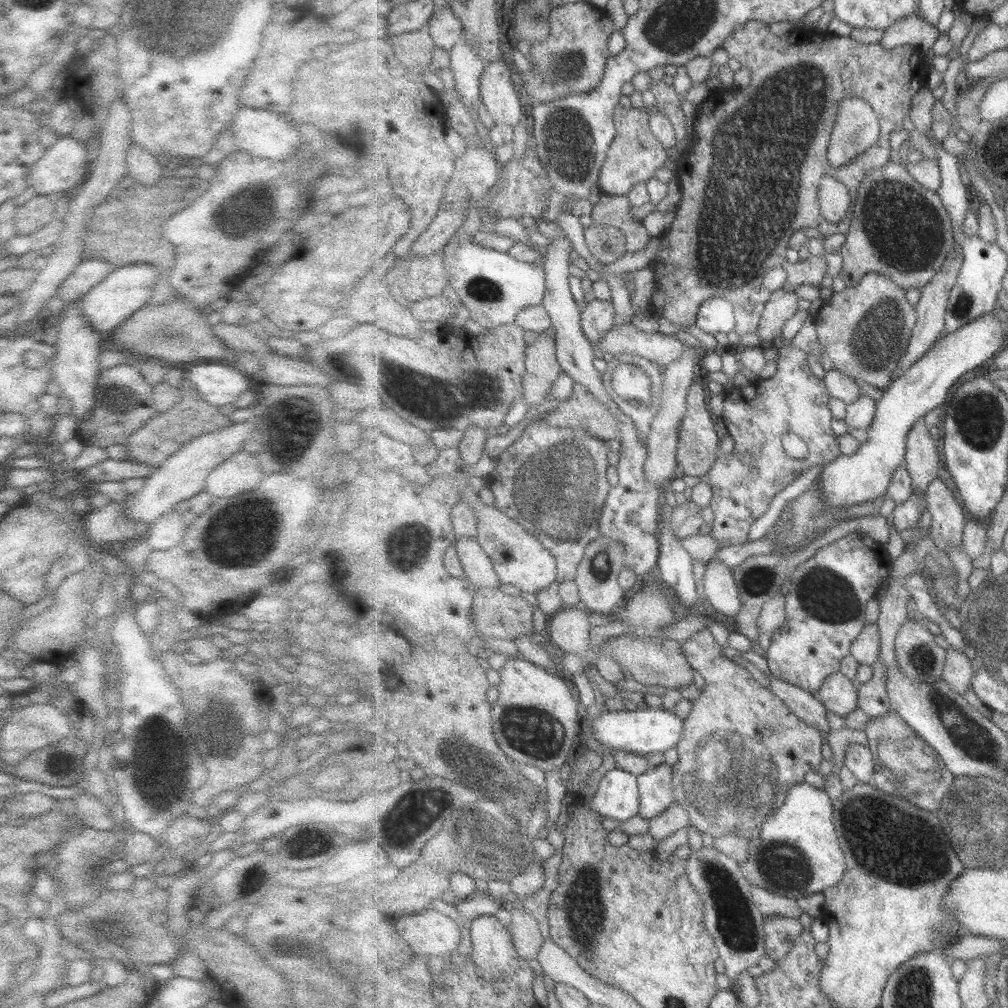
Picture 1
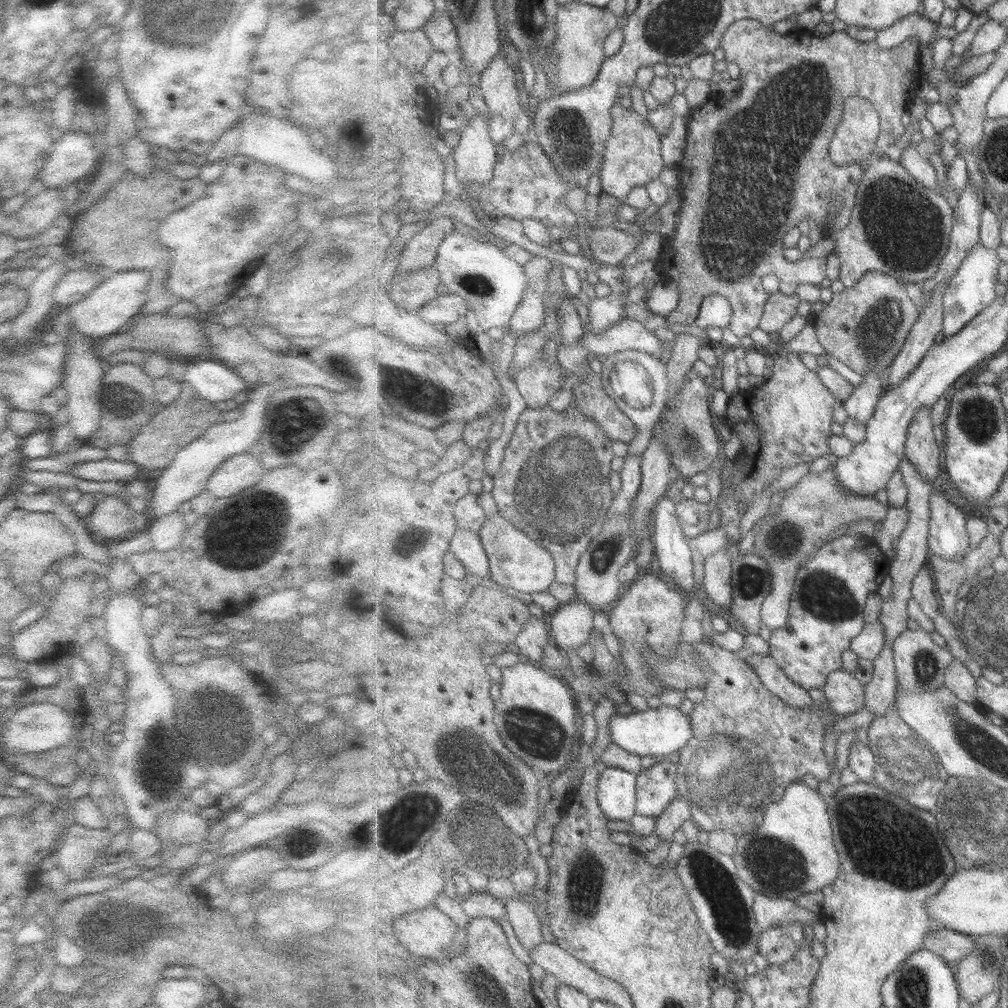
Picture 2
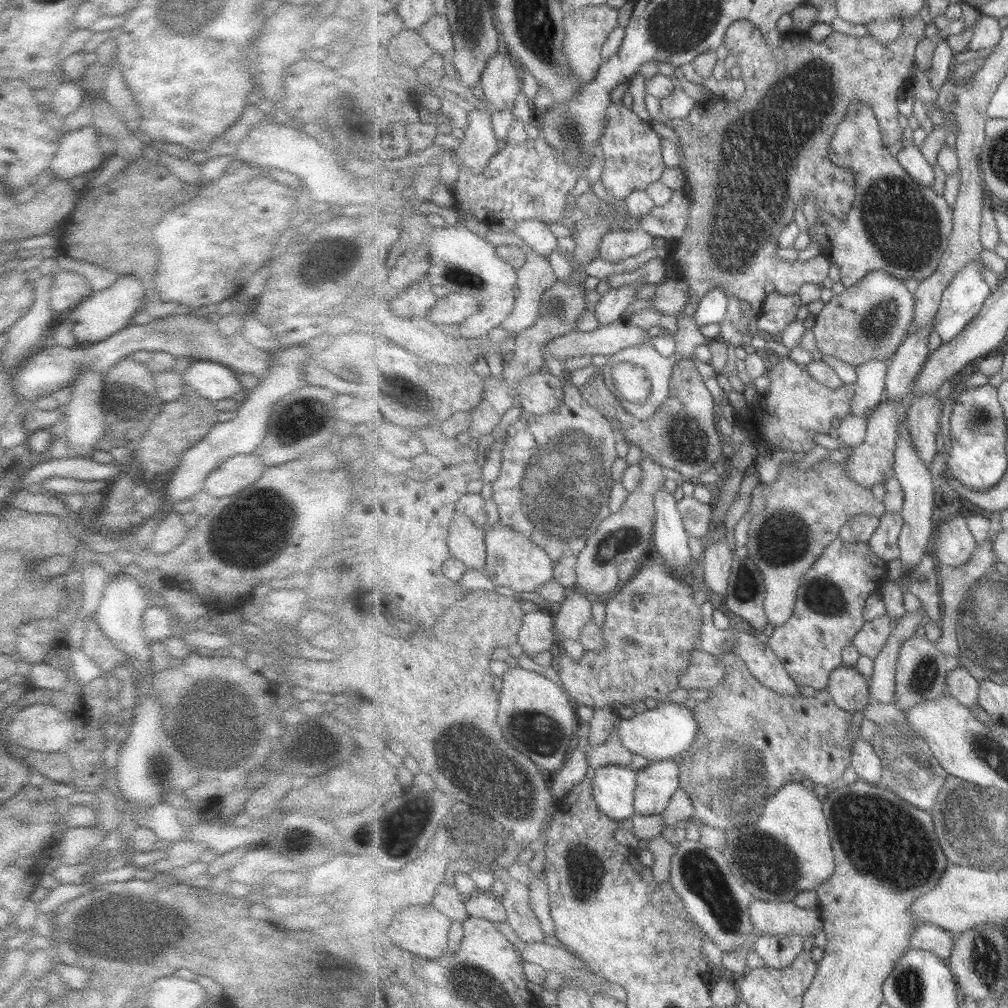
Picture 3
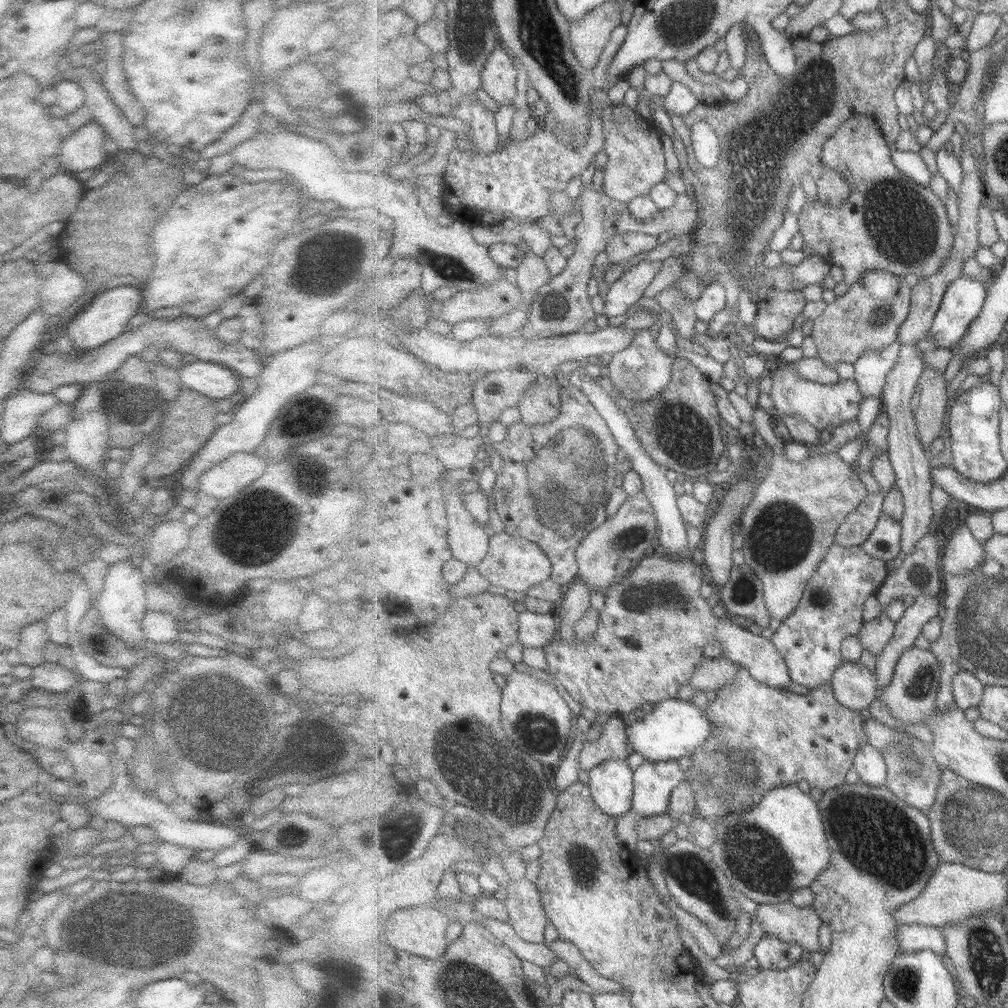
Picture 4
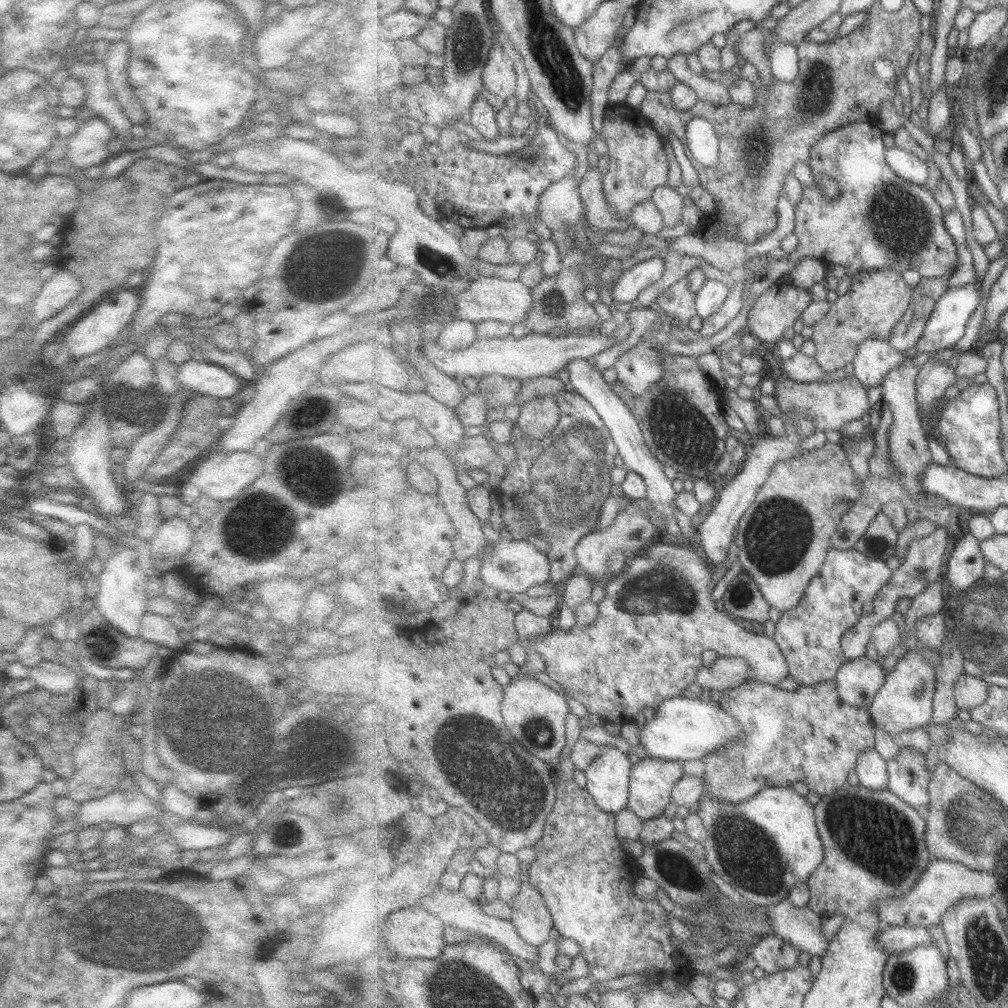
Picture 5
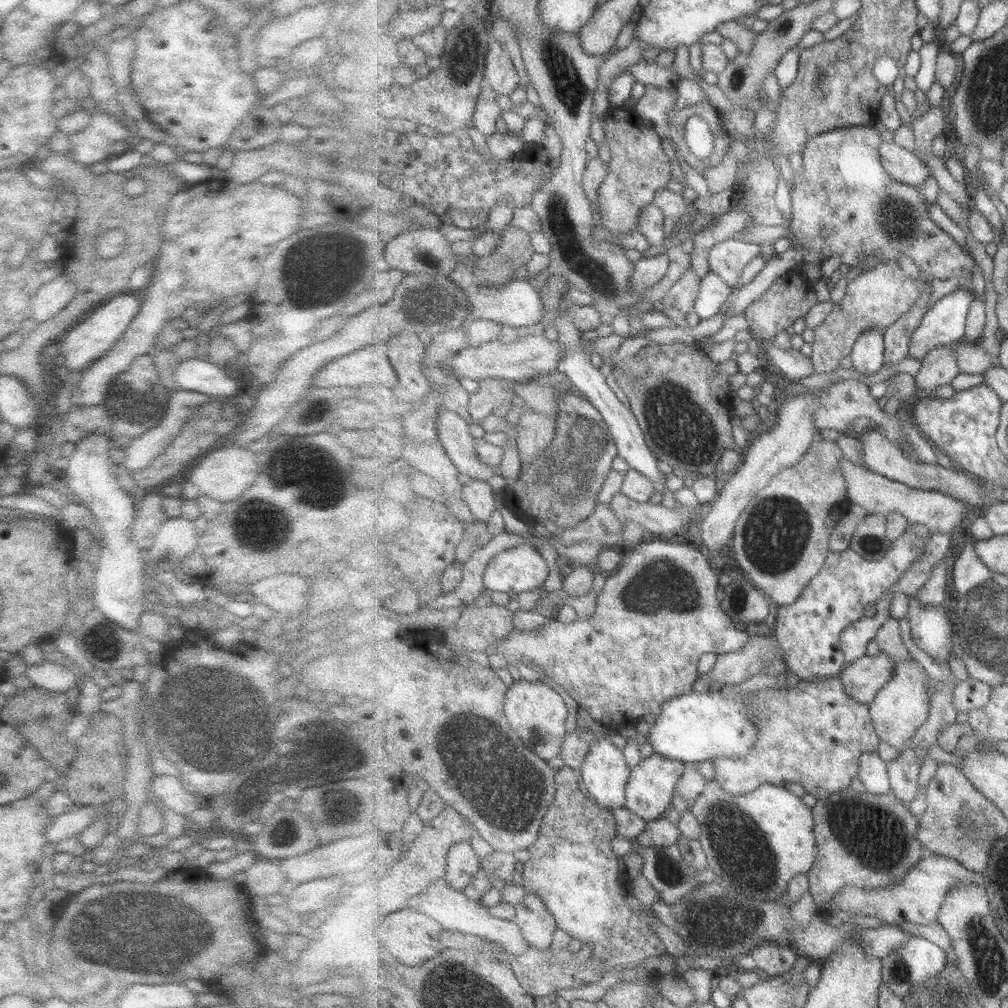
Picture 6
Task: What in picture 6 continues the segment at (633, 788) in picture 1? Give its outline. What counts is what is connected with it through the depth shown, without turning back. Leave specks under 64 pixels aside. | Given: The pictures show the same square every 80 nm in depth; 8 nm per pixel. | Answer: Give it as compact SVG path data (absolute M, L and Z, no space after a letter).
M601 737L593 741L590 753L585 757L578 774L582 777L585 790L600 807L613 810L626 805L626 789L629 777L632 776L632 768L627 764L624 750L619 750L611 740Z

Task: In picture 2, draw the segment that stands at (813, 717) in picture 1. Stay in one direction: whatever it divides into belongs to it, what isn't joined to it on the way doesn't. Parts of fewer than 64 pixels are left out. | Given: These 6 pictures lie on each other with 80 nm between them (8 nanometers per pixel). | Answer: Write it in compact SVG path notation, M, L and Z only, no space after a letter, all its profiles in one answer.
M752 654L747 660L759 674L759 678L764 686L773 695L781 698L781 701L793 708L806 708L806 706L814 704L813 698L809 696L809 692L804 687L791 681L770 654L765 656Z

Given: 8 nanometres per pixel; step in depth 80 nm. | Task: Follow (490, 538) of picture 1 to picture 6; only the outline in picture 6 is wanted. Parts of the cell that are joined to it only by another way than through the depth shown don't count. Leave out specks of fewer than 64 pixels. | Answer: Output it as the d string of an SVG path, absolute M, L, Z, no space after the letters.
M531 544L504 550L491 560L483 576L485 590L506 592L511 596L519 592L541 588L549 576L545 555L539 554Z

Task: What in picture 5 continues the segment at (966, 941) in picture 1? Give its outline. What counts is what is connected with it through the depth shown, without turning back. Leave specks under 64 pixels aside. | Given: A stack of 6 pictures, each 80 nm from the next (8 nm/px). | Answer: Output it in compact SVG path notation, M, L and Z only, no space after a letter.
M883 924L878 934L878 943L890 955L909 952L922 944L934 944L928 927Z

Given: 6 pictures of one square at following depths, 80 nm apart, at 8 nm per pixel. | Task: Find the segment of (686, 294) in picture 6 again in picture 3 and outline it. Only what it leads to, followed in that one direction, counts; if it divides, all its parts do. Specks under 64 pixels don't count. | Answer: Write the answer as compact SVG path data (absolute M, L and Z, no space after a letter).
M680 313L673 328L673 335L677 345L677 360L690 360L695 358L695 349L705 344L707 337L703 336L701 328L696 323L693 316Z

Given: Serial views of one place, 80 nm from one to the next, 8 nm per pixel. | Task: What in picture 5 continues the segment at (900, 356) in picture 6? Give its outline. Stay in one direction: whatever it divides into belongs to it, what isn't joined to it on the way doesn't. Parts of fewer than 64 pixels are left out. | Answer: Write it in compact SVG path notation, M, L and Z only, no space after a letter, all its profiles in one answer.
M922 277L915 286L912 301L905 316L892 330L890 342L893 350L901 354L914 348L921 340L927 321L931 318L939 299L948 291L949 277Z

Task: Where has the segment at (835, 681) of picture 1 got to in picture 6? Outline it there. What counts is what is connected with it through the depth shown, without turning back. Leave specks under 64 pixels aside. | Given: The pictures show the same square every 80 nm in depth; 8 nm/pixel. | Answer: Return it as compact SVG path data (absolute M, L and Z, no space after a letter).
M881 651L877 656L865 655L847 664L839 678L853 701L870 705L893 678L895 667L895 660Z

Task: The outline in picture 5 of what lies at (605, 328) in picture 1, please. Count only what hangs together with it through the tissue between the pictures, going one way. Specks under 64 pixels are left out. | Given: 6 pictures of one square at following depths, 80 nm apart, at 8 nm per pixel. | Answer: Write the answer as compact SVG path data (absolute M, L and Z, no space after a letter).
M659 256L635 264L616 280L611 292L614 303L632 304L641 292L660 279L665 272L665 261Z

